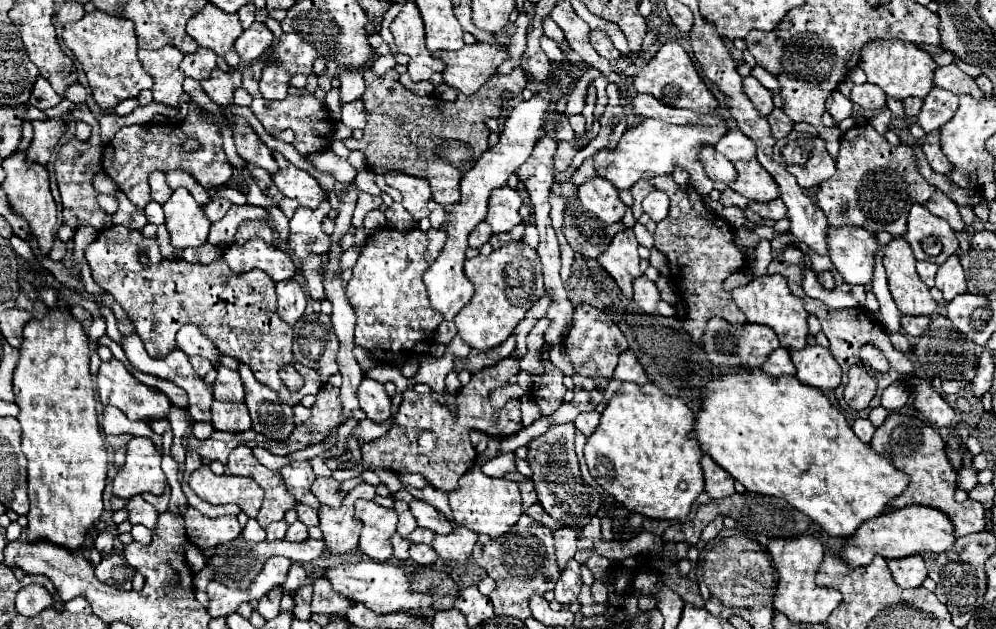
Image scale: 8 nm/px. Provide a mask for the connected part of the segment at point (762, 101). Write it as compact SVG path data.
M752 75L744 77L742 87L744 87L746 97L748 97L748 99L754 103L754 107L760 111L760 115L766 117L766 115L774 109L774 105L772 105L772 93L770 93L756 77L752 77Z

